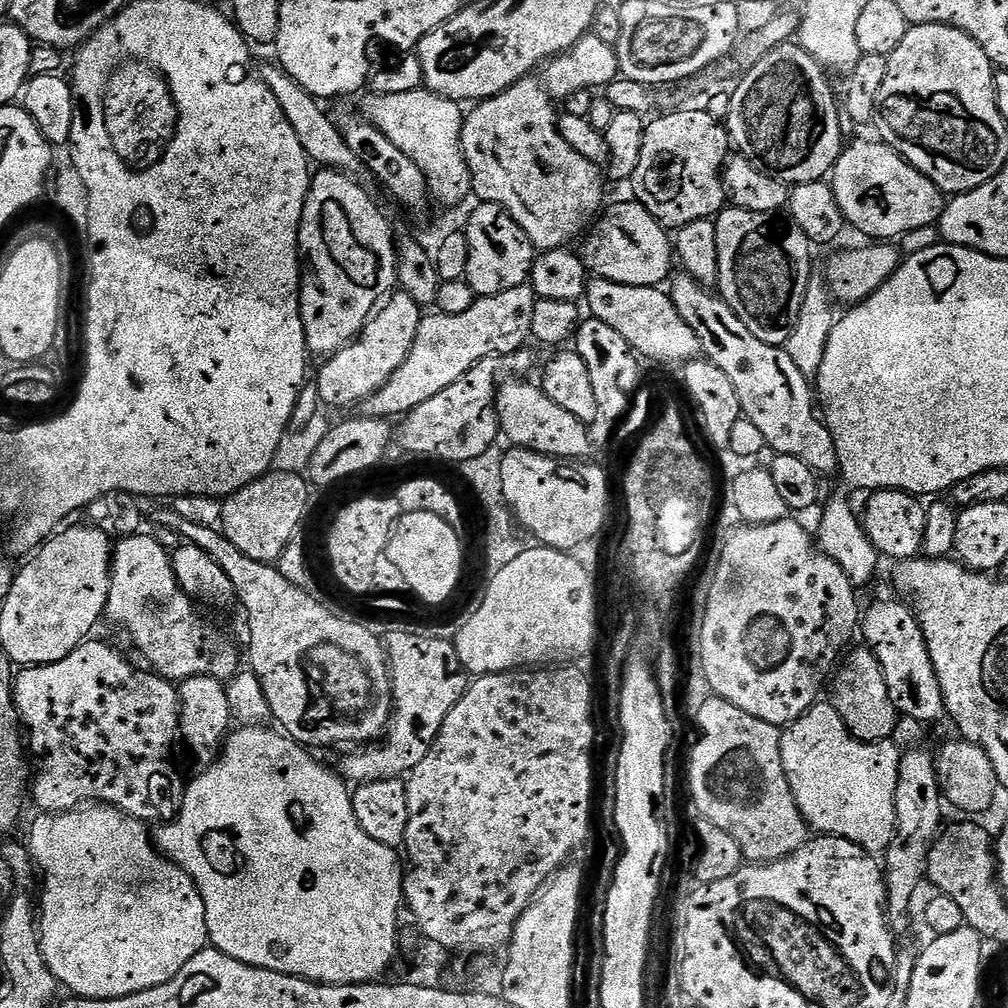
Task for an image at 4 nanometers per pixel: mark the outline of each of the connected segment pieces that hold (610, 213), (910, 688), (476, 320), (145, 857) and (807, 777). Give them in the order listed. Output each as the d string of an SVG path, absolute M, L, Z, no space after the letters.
M637 200L610 204L585 238L580 253L589 273L597 279L647 288L659 287L665 279L665 282L669 279L668 274L674 265L671 237L662 223Z
M880 600L869 608L867 605L862 616L863 643L882 666L882 674L890 690L890 702L894 702L897 713L921 722L936 720L946 712L942 686L938 682L934 662L930 662L928 643L915 611L907 603L904 604L896 600Z
M525 286L502 294L481 296L470 310L462 314L440 312L436 316L425 315L410 354L406 354L402 366L394 370L391 378L377 392L365 398L363 415L387 421L392 416L403 418L422 406L422 402L434 398L434 394L442 394L446 386L454 386L454 382L458 382L458 378L478 362L491 356L509 356L511 352L521 351L532 334L537 299L535 289Z
M91 803L81 806L72 812L54 812L51 814L37 815L32 829L28 832L28 848L44 875L44 893L38 896L38 931L42 954L46 958L46 966L54 974L57 985L61 989L69 988L73 997L81 1000L105 1000L106 998L126 998L130 994L138 994L142 990L150 990L154 986L162 986L164 982L170 982L194 954L209 947L208 927L206 926L206 906L202 902L202 894L186 874L173 861L169 860L159 848L156 847L150 832L147 832L145 821L135 820L130 814L122 810L112 808L109 804Z
M817 702L810 710L806 710L806 714L781 731L780 749L794 802L798 802L798 810L809 829L826 836L846 838L873 854L887 853L896 836L894 798L898 790L898 770L902 755L901 749L891 739L869 742L854 738L831 702Z

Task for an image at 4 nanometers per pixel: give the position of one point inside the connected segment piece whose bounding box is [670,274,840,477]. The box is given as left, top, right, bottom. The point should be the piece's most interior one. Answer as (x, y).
(774, 395)

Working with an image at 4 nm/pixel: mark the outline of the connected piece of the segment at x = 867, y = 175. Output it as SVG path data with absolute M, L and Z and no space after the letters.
M879 139L856 140L852 145L850 144L836 159L836 167L830 173L830 183L844 219L851 227L853 224L862 235L873 236L871 238L873 241L892 242L903 237L905 232L931 228L939 221L940 215L944 213L946 196L936 187L935 182L923 176L914 165L908 163L889 144Z

